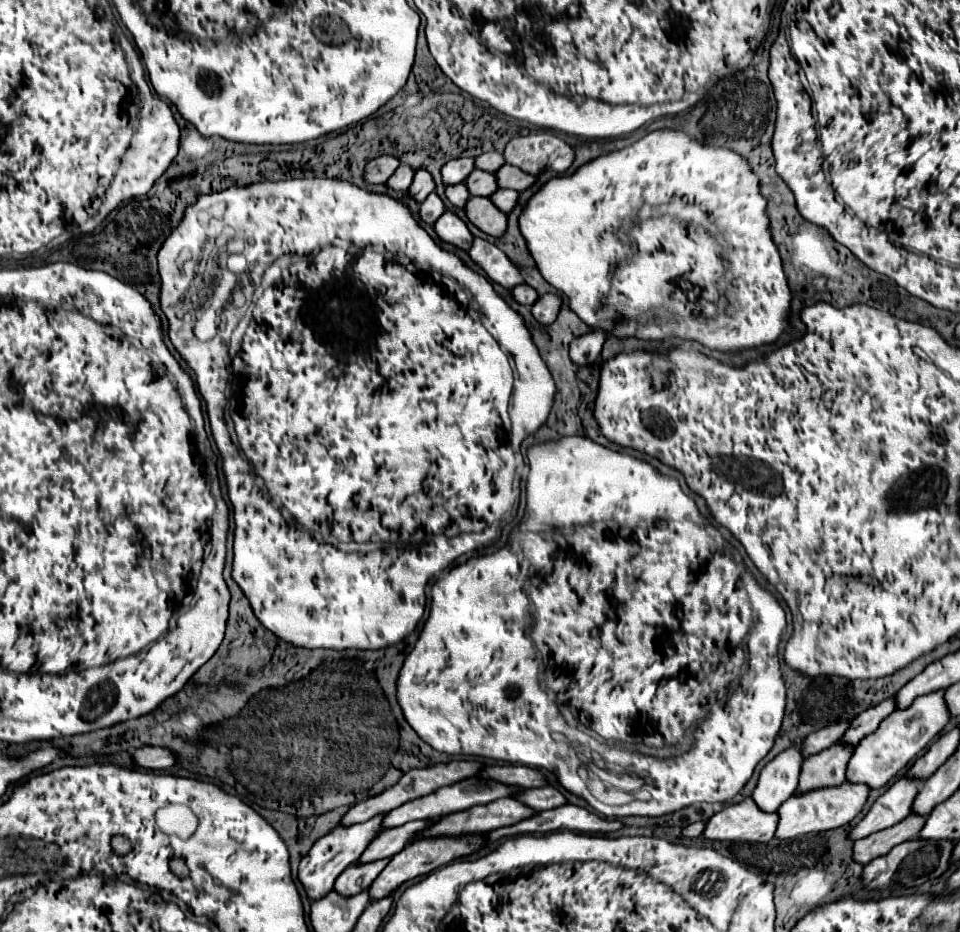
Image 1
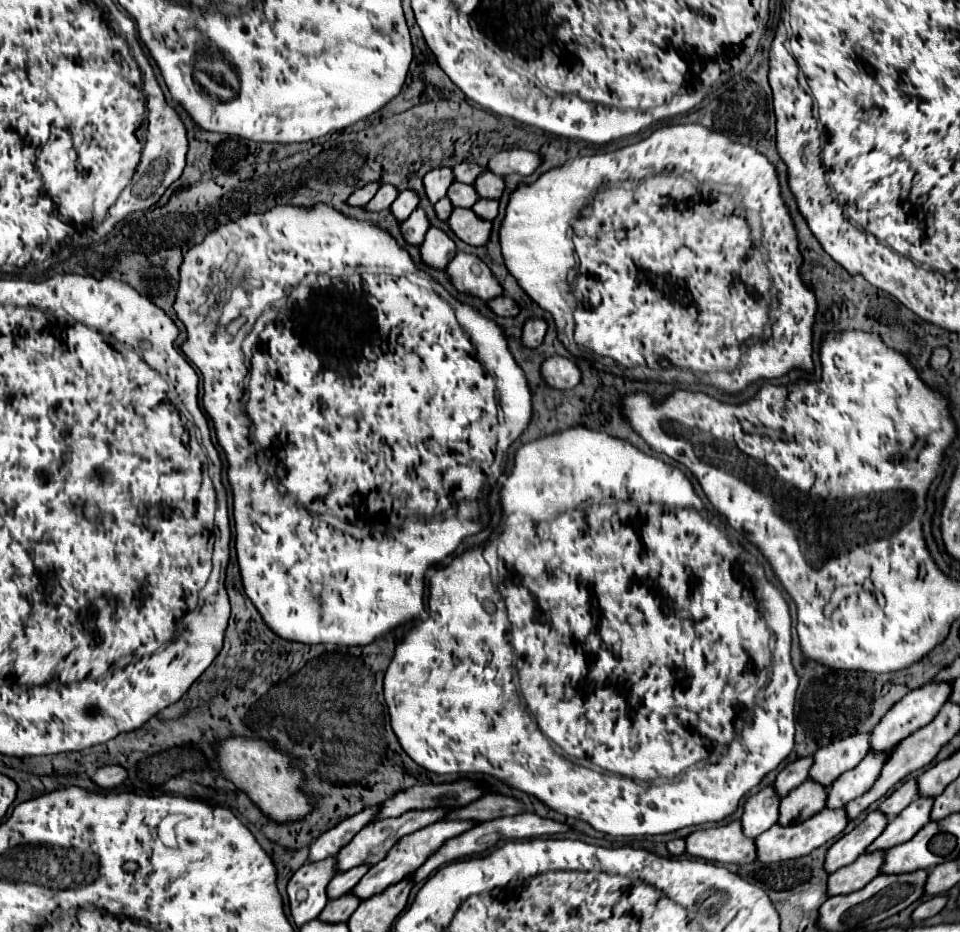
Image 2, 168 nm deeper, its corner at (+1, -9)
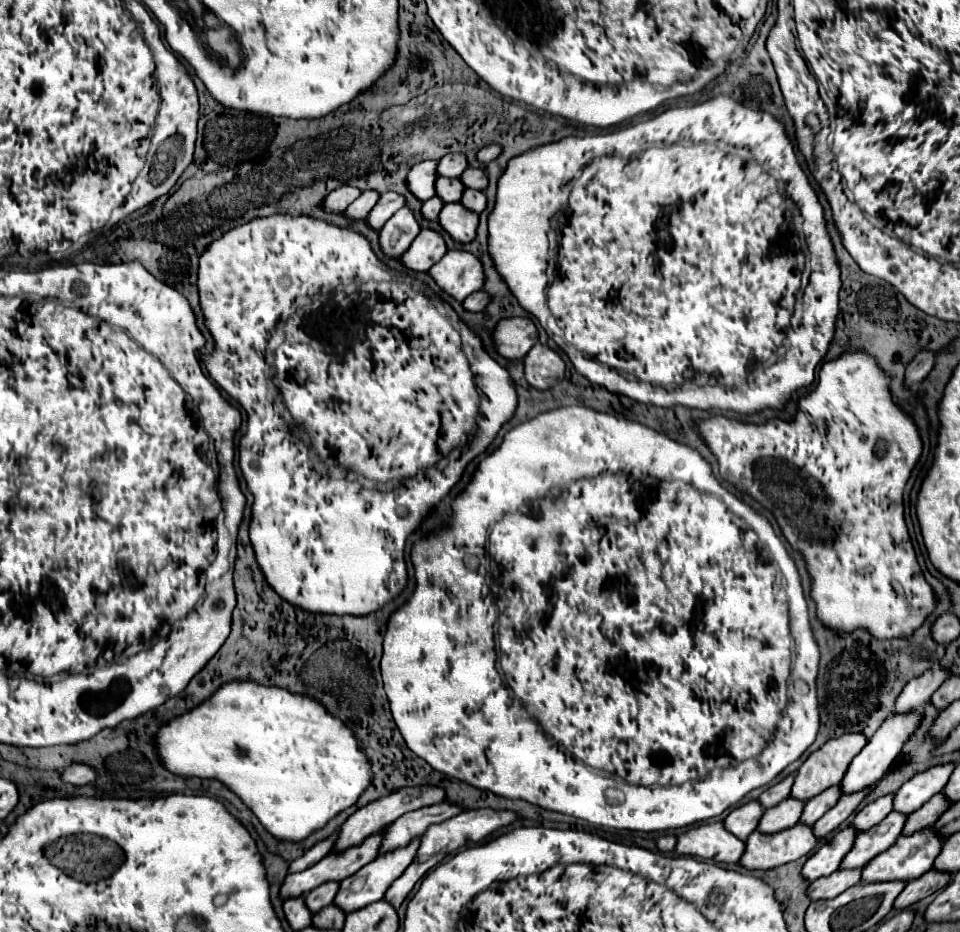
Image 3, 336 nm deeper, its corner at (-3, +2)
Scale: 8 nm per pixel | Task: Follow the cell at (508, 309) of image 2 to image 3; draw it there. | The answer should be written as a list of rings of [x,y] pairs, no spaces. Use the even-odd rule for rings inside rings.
[[[484,290],[474,292],[472,296],[468,296],[468,298],[464,300],[464,308],[470,310],[470,312],[480,312],[480,310],[484,310],[488,304],[490,304],[490,296],[488,296],[488,292],[484,292]]]

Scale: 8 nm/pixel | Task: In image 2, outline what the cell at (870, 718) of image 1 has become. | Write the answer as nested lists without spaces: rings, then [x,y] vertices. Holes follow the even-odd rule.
[[[856,733],[856,735],[850,735],[848,739],[840,739],[822,747],[814,755],[814,763],[810,767],[808,779],[828,789],[842,773],[854,769],[866,757],[868,739],[870,735]]]

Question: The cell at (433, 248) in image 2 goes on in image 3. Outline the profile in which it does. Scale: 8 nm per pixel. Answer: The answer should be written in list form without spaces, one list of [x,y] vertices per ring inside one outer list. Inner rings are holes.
[[[422,228],[422,232],[412,242],[412,246],[402,254],[402,262],[410,270],[426,272],[438,260],[442,260],[444,254],[446,254],[444,238],[432,228]]]

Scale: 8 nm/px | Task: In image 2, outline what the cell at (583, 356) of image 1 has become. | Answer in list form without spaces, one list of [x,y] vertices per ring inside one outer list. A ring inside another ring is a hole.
[[[548,357],[540,365],[540,375],[548,387],[558,391],[572,389],[580,383],[578,365],[572,359],[564,359],[564,357]]]

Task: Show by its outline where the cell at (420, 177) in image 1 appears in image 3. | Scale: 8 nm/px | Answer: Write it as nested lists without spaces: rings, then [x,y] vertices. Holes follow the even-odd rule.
[[[386,192],[386,194],[380,196],[378,204],[372,208],[372,212],[368,214],[366,222],[372,228],[380,230],[386,224],[386,220],[390,220],[404,204],[406,204],[406,198],[402,194],[398,194],[398,192]]]

